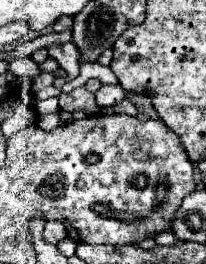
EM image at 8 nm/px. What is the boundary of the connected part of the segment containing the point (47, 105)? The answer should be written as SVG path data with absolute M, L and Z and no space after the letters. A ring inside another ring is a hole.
M49 98L49 100L41 100L37 102L37 112L43 116L43 114L59 114L59 104L57 104L57 98Z

